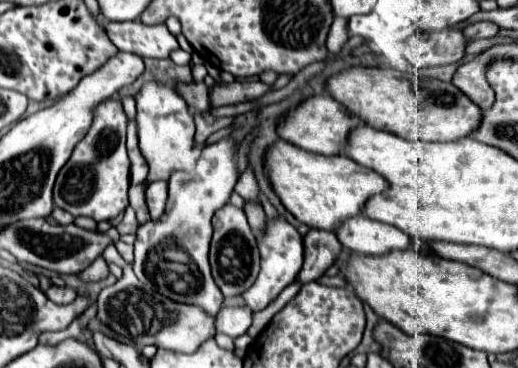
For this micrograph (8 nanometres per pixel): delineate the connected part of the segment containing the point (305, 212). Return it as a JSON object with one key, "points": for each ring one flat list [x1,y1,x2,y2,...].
{"points":[[279,140,271,146,267,154,267,172,273,184,273,190,285,204,285,208,309,228,337,232,341,224,353,216,361,216,369,198,383,194,389,188,389,182,357,164,347,156,323,156,297,148,285,140]]}

